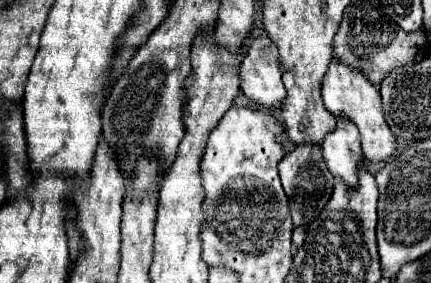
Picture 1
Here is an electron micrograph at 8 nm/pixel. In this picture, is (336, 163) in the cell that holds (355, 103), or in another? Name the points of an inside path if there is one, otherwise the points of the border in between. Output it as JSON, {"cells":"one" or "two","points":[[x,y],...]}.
{"cells":"two","points":[[336,118],[345,118],[357,126],[361,136],[365,162]]}

